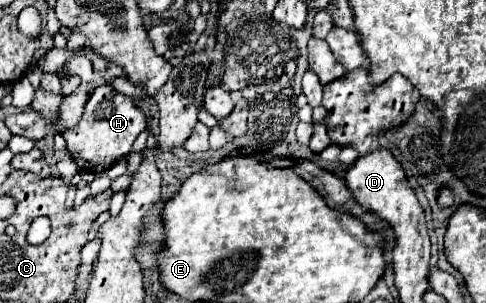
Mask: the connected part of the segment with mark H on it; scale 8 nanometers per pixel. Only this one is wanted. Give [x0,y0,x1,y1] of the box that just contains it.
[64,85,148,173]

